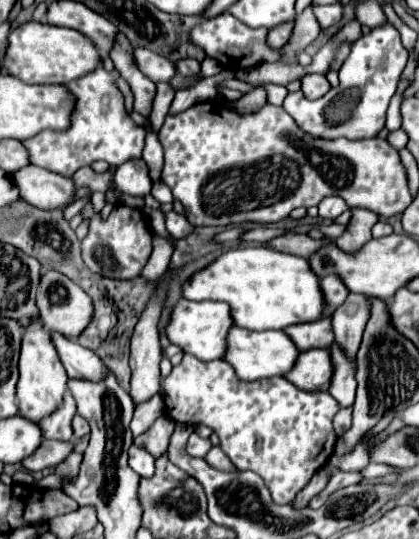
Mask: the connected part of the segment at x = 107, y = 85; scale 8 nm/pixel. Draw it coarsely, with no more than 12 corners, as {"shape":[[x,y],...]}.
{"shape":[[117,71],[67,83],[65,131],[23,139],[29,163],[73,177],[141,157]]}

